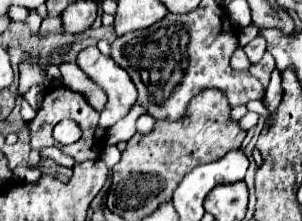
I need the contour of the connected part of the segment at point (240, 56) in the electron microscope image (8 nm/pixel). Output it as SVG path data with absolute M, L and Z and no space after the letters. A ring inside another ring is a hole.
M238 47L238 51L234 51L232 59L230 59L230 65L236 69L236 71L246 71L250 69L250 61L246 57L246 53L242 51L242 47Z

